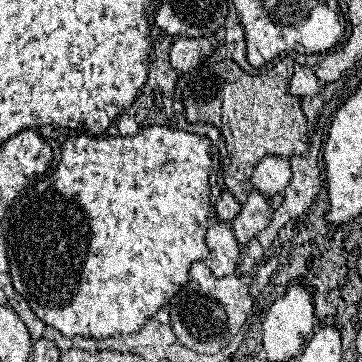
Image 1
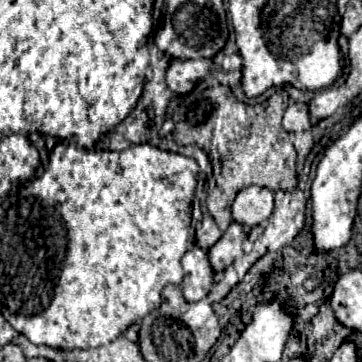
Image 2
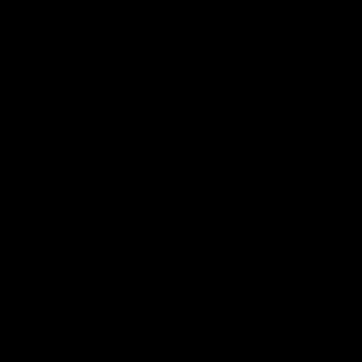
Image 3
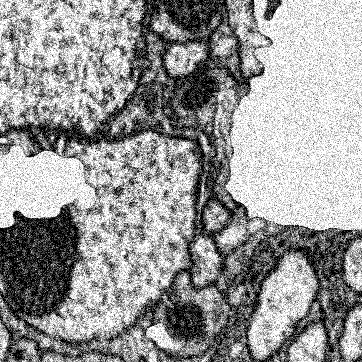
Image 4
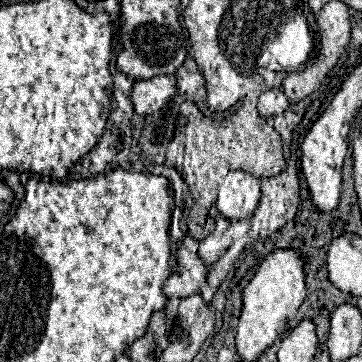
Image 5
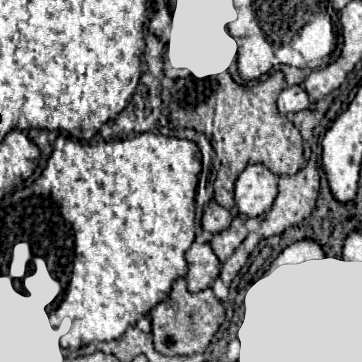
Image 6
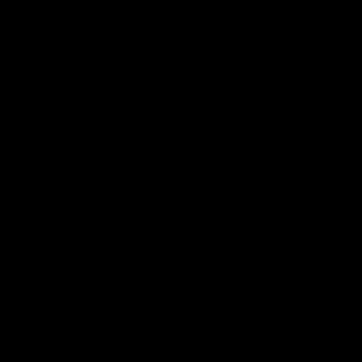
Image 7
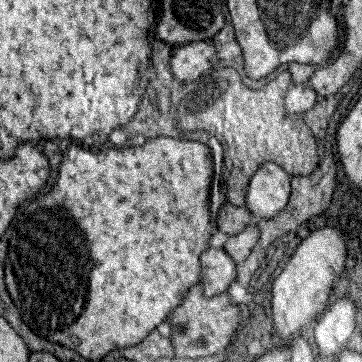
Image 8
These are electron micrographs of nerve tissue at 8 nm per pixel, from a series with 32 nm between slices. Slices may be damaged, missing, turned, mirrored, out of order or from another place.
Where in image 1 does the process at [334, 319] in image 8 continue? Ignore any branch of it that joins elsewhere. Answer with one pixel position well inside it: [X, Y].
[320, 359]

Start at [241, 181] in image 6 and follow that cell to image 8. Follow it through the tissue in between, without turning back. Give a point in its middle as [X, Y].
[269, 191]

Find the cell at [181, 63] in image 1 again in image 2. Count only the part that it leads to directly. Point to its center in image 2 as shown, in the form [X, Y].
[184, 76]

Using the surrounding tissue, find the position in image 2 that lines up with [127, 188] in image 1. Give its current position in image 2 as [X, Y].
[111, 203]

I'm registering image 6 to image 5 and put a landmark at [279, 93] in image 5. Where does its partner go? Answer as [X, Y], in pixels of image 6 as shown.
[301, 89]

